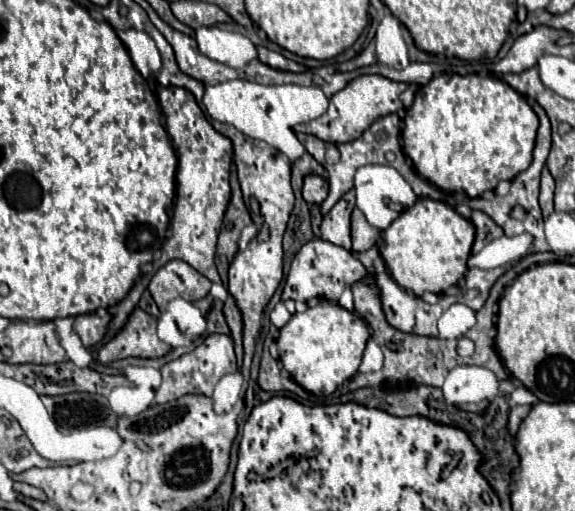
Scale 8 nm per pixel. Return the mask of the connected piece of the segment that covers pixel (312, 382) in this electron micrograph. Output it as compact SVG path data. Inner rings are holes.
M319 298L317 306L295 312L281 328L277 338L279 360L291 378L307 392L315 396L331 394L359 370L369 338L369 326L365 320L361 320L361 316L345 310L335 302L329 302L327 298Z

